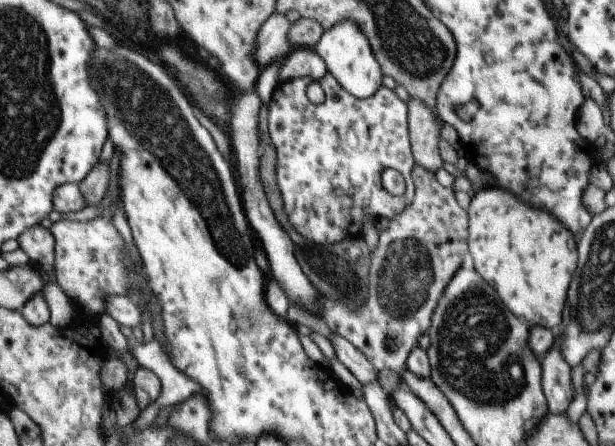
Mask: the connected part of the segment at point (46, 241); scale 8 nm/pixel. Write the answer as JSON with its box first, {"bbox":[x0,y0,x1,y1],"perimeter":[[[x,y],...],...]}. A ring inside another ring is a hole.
{"bbox":[16,224,55,271],"perimeter":[[[35,224],[16,239],[19,247],[31,258],[32,263],[46,271],[53,271],[55,261],[55,238],[50,229]]]}

